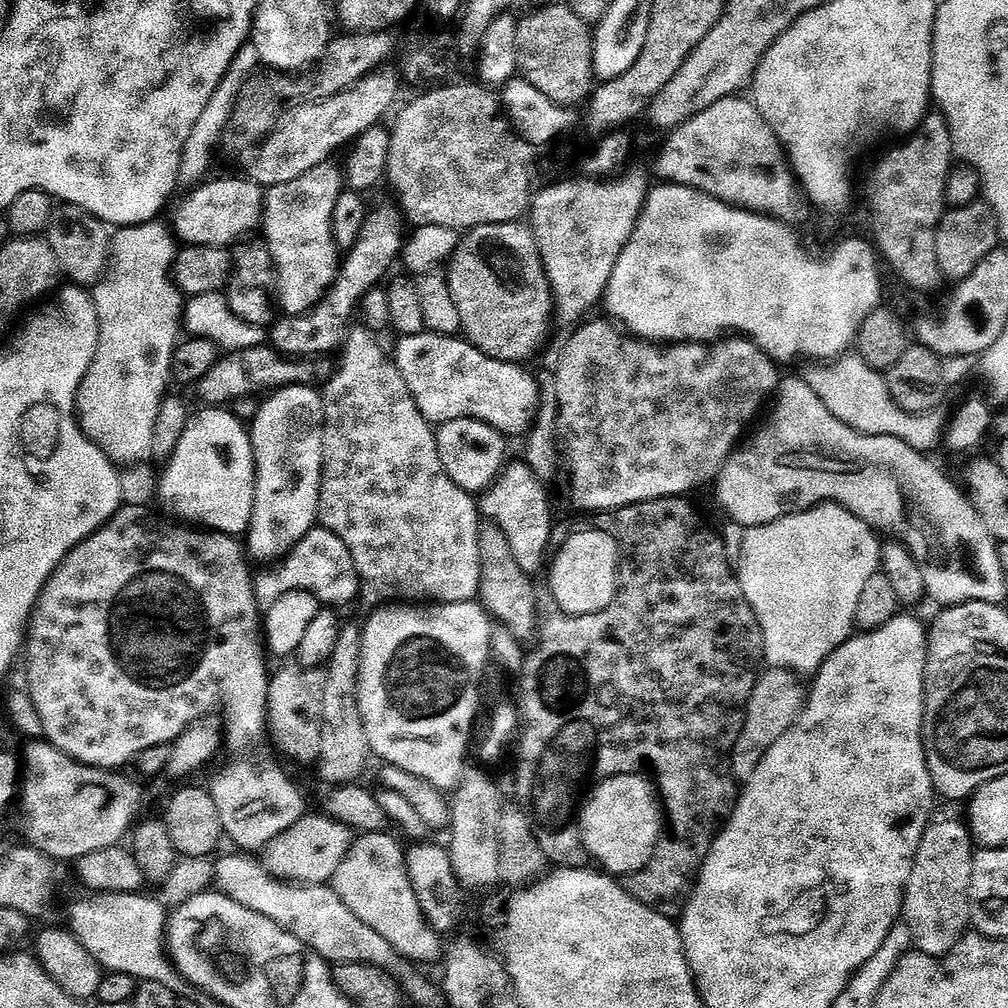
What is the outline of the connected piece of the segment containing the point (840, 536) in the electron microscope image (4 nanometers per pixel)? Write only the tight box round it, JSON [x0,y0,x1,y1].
[738,504,880,677]

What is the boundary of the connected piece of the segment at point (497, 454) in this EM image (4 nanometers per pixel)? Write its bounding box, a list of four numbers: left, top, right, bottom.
[435,420,506,494]

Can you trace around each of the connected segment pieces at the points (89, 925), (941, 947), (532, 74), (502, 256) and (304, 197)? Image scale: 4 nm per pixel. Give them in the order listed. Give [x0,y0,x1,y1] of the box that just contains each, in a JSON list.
[[68,894,166,982],[902,820,974,958],[516,3,594,106],[446,223,554,362],[262,163,342,316]]

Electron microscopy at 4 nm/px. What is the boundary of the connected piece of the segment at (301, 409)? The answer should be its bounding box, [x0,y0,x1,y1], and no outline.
[246,384,324,562]

